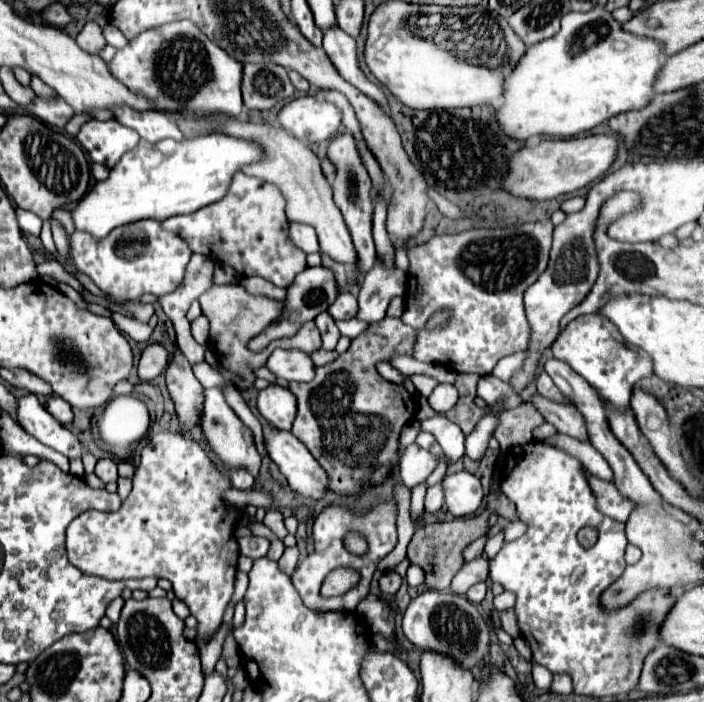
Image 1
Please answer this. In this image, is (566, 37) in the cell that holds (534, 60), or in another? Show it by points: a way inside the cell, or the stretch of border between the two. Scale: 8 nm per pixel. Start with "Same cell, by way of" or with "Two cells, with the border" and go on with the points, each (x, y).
Same cell, by way of (551, 52)

